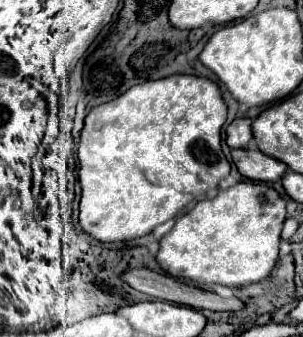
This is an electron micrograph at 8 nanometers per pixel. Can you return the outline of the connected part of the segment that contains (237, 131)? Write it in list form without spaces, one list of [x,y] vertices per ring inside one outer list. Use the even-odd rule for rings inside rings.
[[[235,118],[227,126],[227,146],[229,148],[247,148],[251,144],[251,120],[249,118]]]

